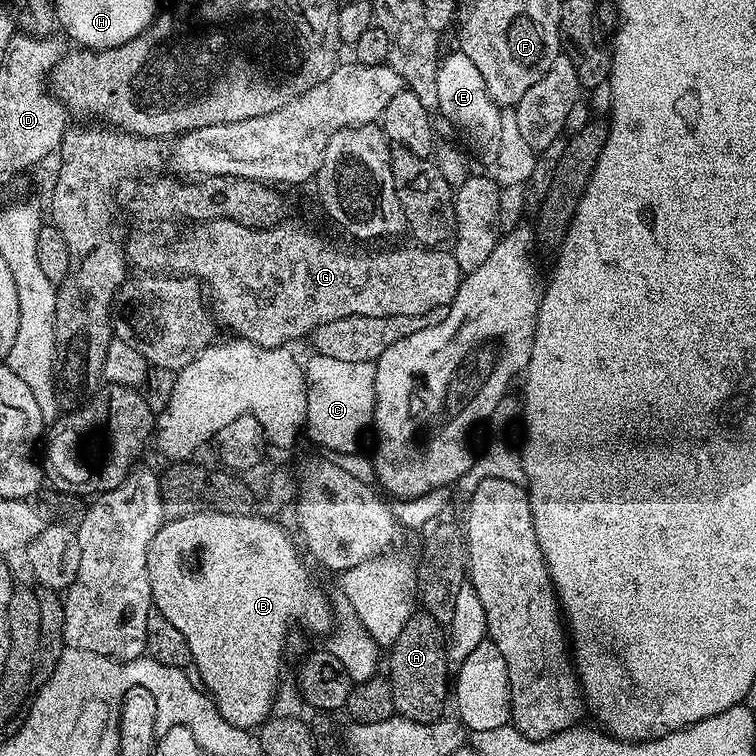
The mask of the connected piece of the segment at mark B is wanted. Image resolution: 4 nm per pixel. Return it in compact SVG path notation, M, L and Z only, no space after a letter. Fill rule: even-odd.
M213 512L190 514L186 518L165 522L158 530L158 534L154 534L148 547L148 577L150 578L150 590L152 591L152 603L155 611L160 612L162 618L166 618L166 622L172 623L180 631L182 638L186 638L186 646L190 646L190 654L192 655L191 667L196 668L197 674L200 675L201 681L199 680L199 683L212 703L216 705L219 719L249 730L259 729L260 725L273 715L272 699L276 696L276 683L280 680L280 655L284 652L284 639L288 636L288 623L305 624L310 631L325 632L325 634L331 633L334 628L334 613L329 597L324 597L316 589L316 584L312 581L307 566L304 565L305 557L302 555L297 541L295 539L292 541L288 537L287 530L279 522L279 519L257 514L250 516L214 514Z

